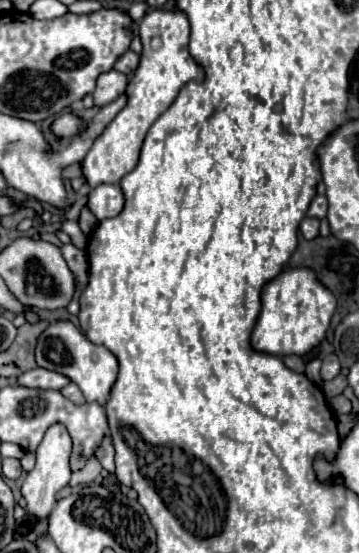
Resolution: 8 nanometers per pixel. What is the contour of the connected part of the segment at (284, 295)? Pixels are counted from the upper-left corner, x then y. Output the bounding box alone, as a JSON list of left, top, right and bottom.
[252,271,336,357]

